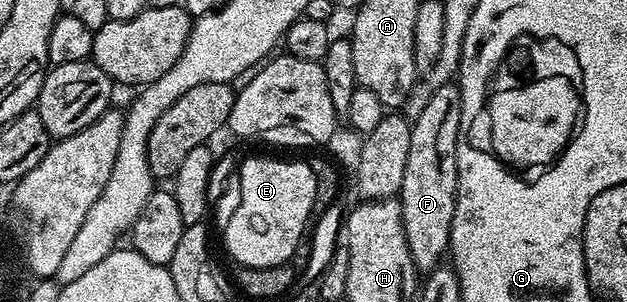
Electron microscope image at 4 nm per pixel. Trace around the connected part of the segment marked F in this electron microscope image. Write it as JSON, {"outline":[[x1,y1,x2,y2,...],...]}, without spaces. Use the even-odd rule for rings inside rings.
{"outline":[[457,83,440,85,430,92,427,107,412,118,411,151,407,155,407,167,403,167,403,183,399,200,403,215,403,231,407,235,407,247,415,267,425,275,438,268,446,260,451,235,451,219,455,215,457,198,457,144,459,143,459,119,461,118,461,86]]}

